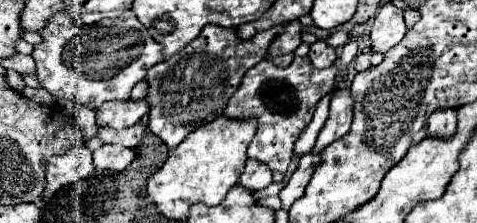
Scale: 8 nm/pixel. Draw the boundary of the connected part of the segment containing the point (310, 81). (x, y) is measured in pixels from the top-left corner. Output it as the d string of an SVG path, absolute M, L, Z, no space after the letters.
M295 58L287 68L275 66L271 60L259 62L245 74L245 82L237 88L237 94L229 100L223 114L229 118L255 118L257 134L249 144L249 158L265 162L271 172L285 172L293 158L293 144L311 122L315 104L323 94L331 92L335 86L337 68L329 66L325 70L313 70L309 58Z

